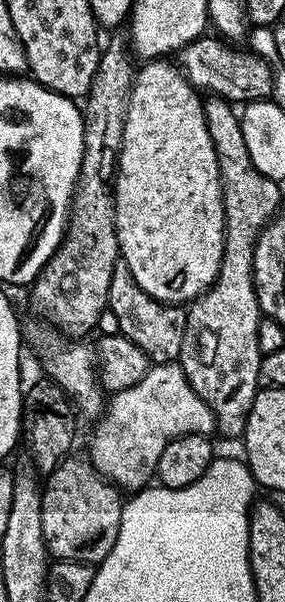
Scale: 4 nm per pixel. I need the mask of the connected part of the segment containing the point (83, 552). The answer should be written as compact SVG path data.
M66 457L44 479L41 491L43 540L54 559L100 564L111 548L115 548L119 536L123 494L92 462L84 457L73 457Z

